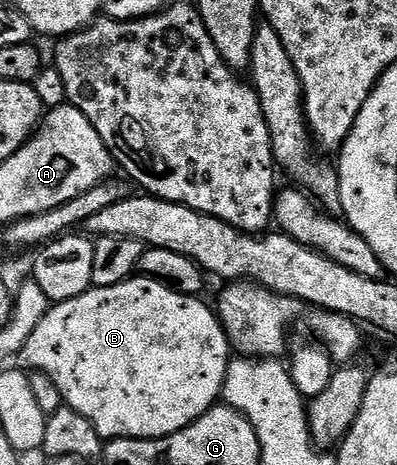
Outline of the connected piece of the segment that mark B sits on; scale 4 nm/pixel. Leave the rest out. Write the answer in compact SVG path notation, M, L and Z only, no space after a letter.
M131 276L125 282L115 286L94 286L72 300L51 305L44 320L40 320L40 324L36 324L36 332L32 332L32 336L28 336L28 344L24 344L20 358L21 361L27 362L25 365L31 371L52 376L56 388L60 388L63 403L71 406L76 412L80 412L80 416L92 420L92 428L96 428L96 432L102 439L167 438L170 434L175 434L184 427L191 426L201 414L209 412L210 407L219 401L226 367L232 358L230 341L226 338L222 323L218 321L217 313L211 307L209 310L201 300L201 297L192 294L182 294L164 281L145 276Z

